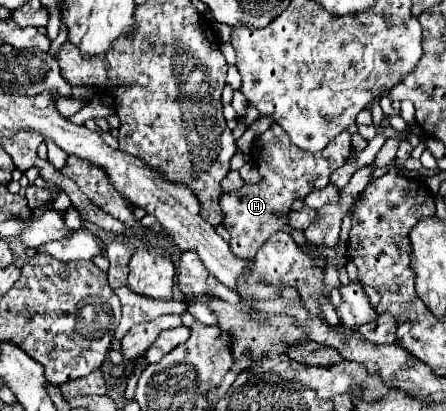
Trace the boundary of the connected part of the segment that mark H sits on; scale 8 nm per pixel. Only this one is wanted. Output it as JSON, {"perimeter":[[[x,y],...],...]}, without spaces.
{"perimeter":[[[277,123],[264,132],[251,149],[251,157],[259,166],[261,182],[259,184],[243,184],[235,192],[225,192],[221,196],[223,210],[223,226],[231,234],[231,252],[237,258],[253,258],[255,250],[275,232],[279,232],[287,224],[287,214],[295,198],[305,198],[309,192],[317,188],[325,188],[329,184],[329,176],[333,170],[345,164],[351,152],[351,134],[343,132],[333,140],[323,154],[311,154],[295,148],[286,132]]]}

